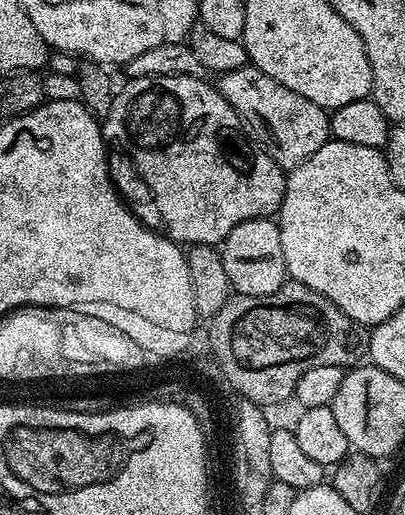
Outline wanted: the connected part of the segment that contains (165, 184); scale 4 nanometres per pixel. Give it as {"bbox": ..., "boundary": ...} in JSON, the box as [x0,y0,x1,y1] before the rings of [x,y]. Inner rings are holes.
{"bbox":[112,73,286,245],"boundary":[[[194,73],[189,75],[149,75],[148,77],[130,79],[115,94],[112,115],[118,118],[119,129],[126,131],[126,139],[130,142],[130,155],[134,158],[134,163],[138,166],[143,181],[150,186],[150,191],[154,194],[154,203],[158,206],[159,217],[166,222],[165,234],[179,245],[193,245],[195,243],[218,245],[228,237],[228,233],[232,233],[232,229],[236,229],[236,225],[240,225],[248,219],[270,217],[277,212],[286,192],[286,175],[283,168],[278,166],[278,162],[270,156],[269,150],[263,144],[262,148],[250,136],[251,128],[244,122],[242,114],[218,92],[217,86],[213,82],[205,83],[204,80],[197,79],[196,75]]]}

